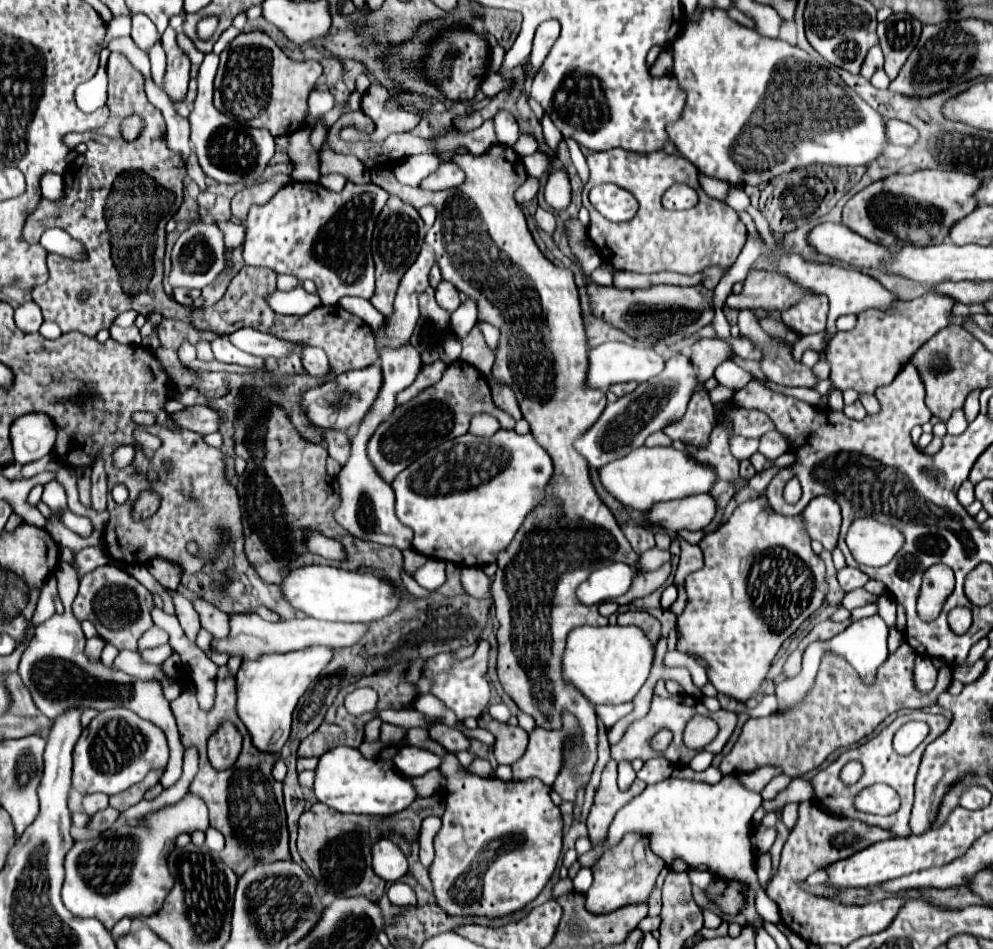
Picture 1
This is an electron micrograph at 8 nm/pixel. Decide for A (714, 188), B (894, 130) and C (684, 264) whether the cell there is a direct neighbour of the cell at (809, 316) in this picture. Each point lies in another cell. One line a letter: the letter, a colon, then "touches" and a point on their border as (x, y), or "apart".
A: apart
B: apart
C: apart

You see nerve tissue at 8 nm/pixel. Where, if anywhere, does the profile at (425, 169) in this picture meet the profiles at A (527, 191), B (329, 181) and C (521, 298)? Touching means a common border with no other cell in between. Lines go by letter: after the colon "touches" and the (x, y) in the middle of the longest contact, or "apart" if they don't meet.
A: apart
B: apart
C: touches (400, 181)

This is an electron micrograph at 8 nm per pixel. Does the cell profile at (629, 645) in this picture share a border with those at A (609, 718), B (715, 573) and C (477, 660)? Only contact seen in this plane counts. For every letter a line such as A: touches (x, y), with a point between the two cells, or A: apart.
A: touches (613, 704)
B: apart
C: apart

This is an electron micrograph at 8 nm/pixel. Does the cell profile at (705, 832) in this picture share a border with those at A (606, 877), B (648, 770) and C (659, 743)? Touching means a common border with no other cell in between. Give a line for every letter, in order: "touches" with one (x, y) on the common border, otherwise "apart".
A: touches (649, 844)
B: touches (658, 782)
C: apart

